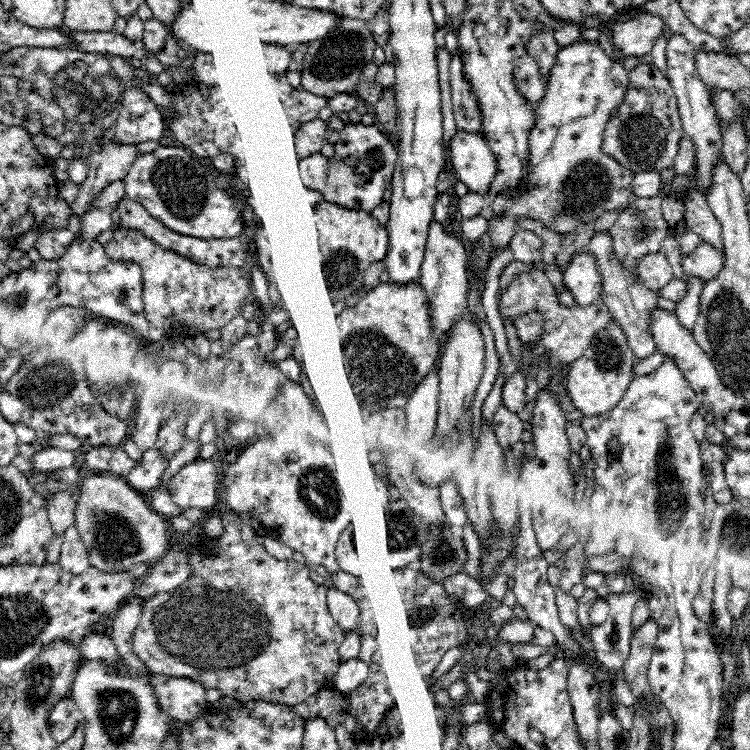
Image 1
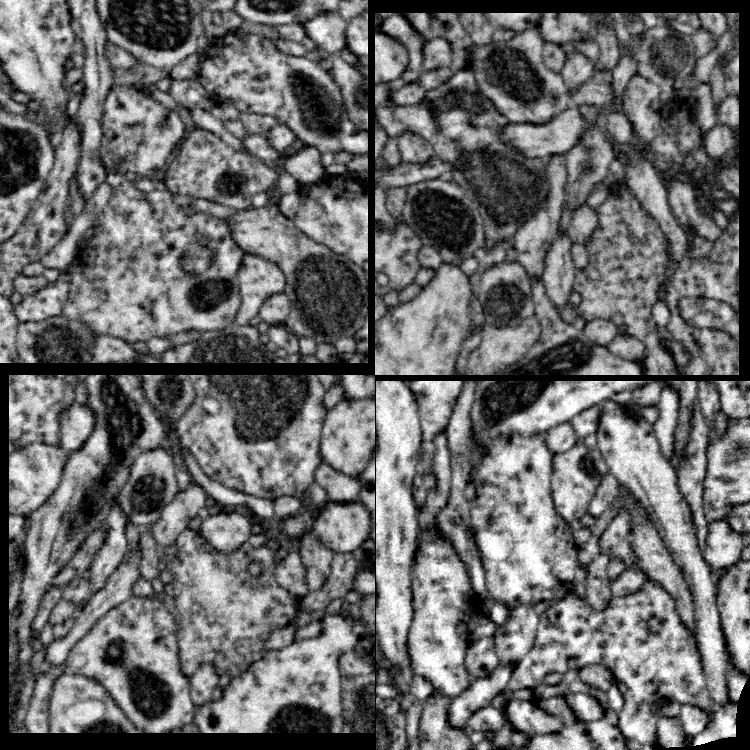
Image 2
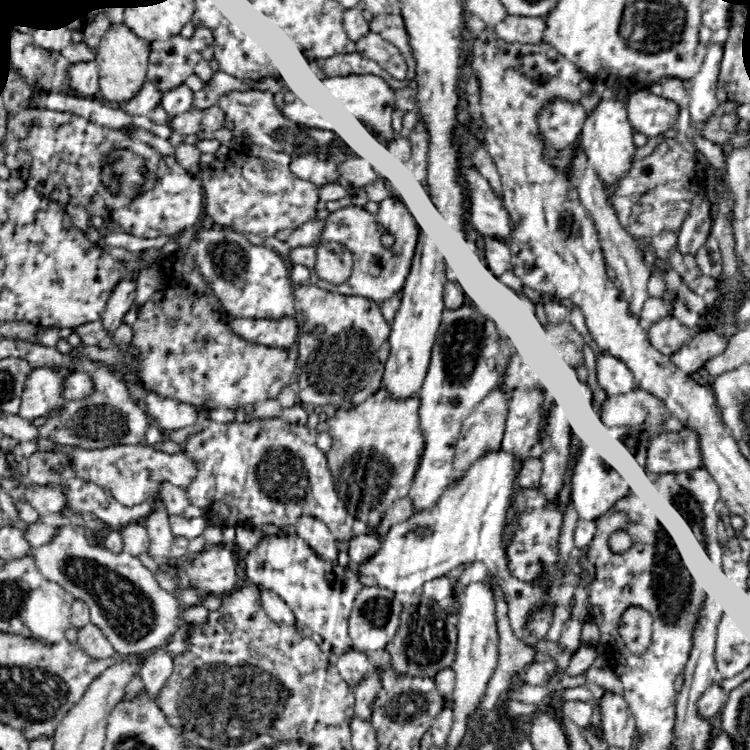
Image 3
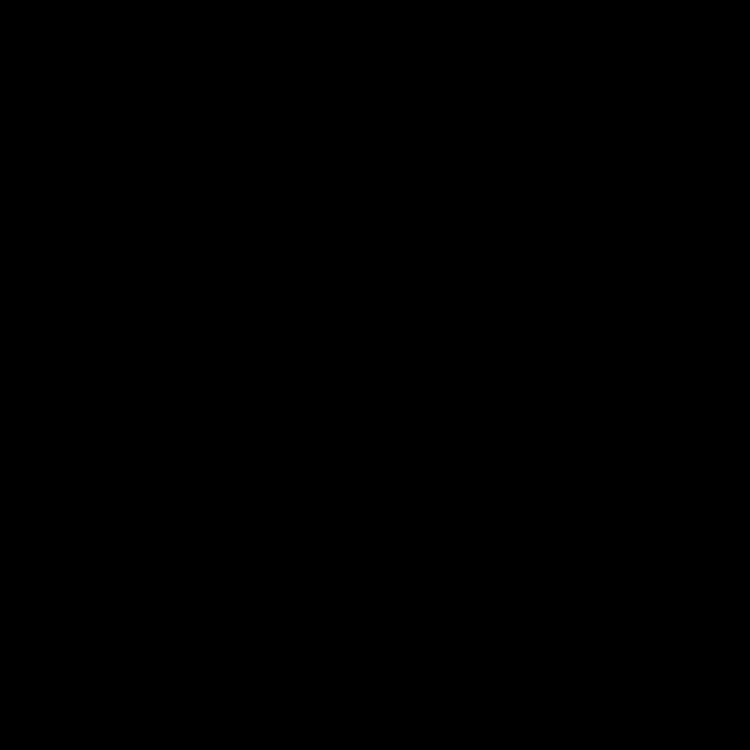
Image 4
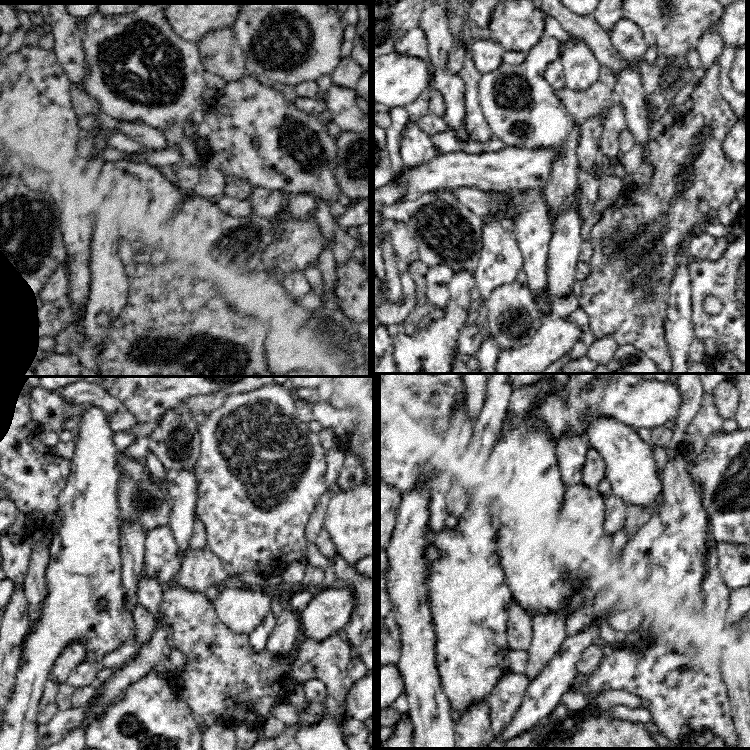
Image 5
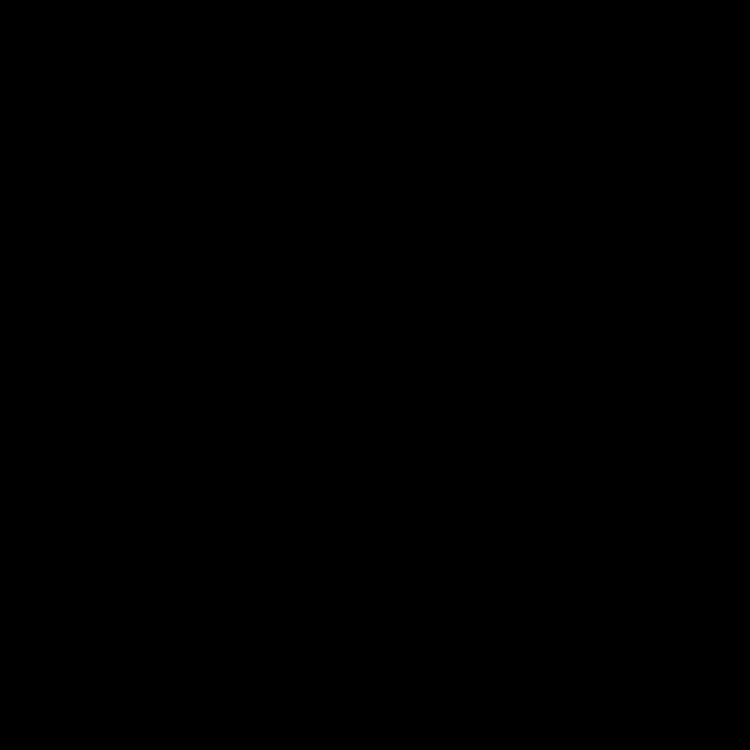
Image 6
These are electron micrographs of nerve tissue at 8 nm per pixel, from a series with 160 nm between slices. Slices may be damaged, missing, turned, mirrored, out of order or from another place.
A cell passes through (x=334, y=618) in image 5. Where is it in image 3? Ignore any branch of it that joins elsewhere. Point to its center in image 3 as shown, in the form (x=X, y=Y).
(x=465, y=527)

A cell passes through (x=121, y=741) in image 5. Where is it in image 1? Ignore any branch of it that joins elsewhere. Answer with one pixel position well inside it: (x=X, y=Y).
(x=124, y=728)

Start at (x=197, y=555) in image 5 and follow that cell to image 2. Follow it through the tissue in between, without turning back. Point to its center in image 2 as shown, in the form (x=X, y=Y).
(x=187, y=502)

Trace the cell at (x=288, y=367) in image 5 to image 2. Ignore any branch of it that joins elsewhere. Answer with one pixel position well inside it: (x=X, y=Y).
(x=259, y=280)

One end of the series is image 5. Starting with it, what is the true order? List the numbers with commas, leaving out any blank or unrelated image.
5, 2, 3, 1

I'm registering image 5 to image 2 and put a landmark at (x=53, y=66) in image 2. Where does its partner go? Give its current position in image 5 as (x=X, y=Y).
(x=54, y=129)

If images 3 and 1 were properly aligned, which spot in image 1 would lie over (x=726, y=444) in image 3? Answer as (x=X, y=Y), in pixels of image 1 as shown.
(x=703, y=365)

